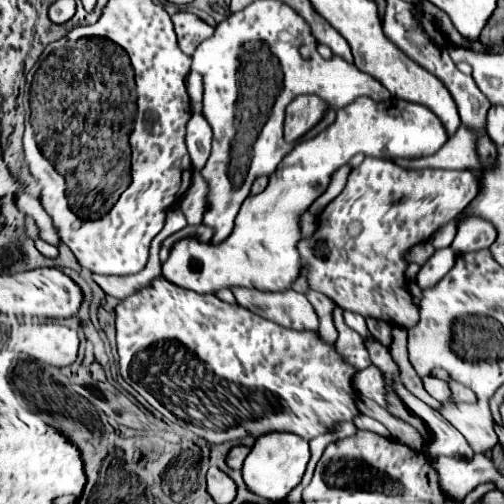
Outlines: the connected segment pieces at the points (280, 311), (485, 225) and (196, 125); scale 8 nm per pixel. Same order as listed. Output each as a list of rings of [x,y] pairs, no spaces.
[[[235,287],[231,291],[239,305],[281,327],[295,331],[319,329],[319,317],[303,293],[297,293],[293,289],[267,293],[245,287]]]
[[[465,215],[459,219],[457,237],[451,243],[451,249],[457,255],[487,249],[495,241],[495,237],[497,237],[497,231],[489,221],[477,215]]]
[[[193,113],[187,123],[187,149],[195,169],[201,169],[211,151],[211,127],[201,113]]]

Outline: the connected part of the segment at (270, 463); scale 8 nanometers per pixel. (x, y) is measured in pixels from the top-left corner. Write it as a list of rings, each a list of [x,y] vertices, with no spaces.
[[[265,433],[255,439],[255,445],[243,463],[243,481],[251,493],[267,499],[269,503],[283,503],[287,495],[301,483],[309,457],[309,443],[299,439],[299,435]]]

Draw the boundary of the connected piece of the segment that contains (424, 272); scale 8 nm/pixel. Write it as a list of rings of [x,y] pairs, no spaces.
[[[447,247],[447,249],[437,249],[433,253],[433,257],[421,267],[419,275],[417,275],[417,285],[421,289],[433,287],[435,283],[439,283],[455,265],[455,253]]]

